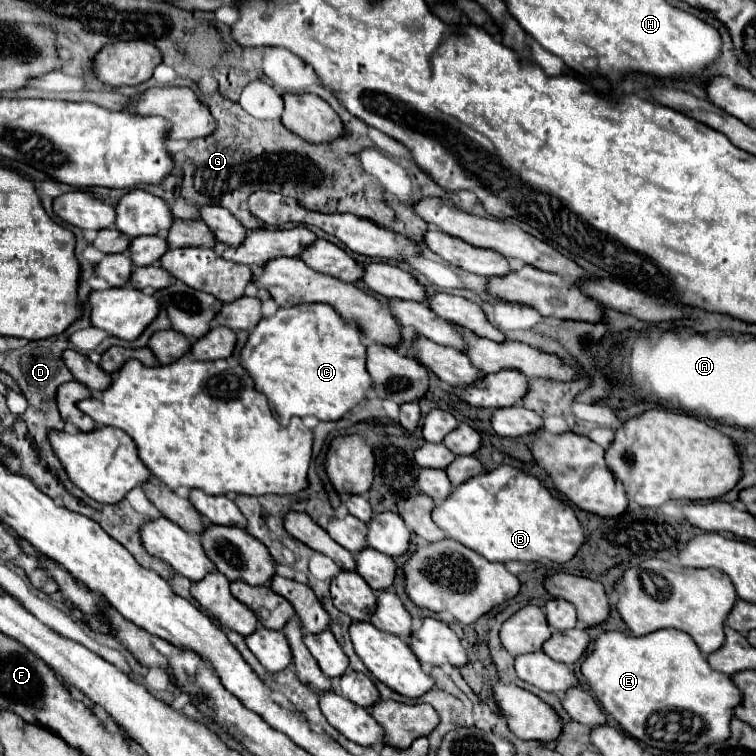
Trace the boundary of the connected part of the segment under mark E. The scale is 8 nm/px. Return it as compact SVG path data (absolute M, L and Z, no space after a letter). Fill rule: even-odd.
M660 629L644 637L606 631L596 639L592 653L582 661L582 675L588 679L606 713L612 715L626 733L660 751L698 753L730 739L732 711L742 703L742 693L732 677L714 671L694 639L680 629ZM658 713L672 713L670 719L676 713L680 727L672 731L670 723L664 723L658 727L660 733L654 733L648 721L652 717L668 717Z

